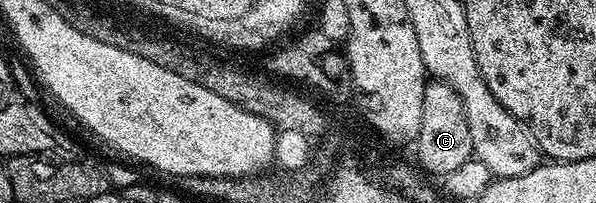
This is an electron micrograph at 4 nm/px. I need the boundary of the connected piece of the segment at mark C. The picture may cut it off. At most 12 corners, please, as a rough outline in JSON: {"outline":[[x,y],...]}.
{"outline":[[431,81],[413,140],[418,166],[444,177],[473,157],[465,105]]}

